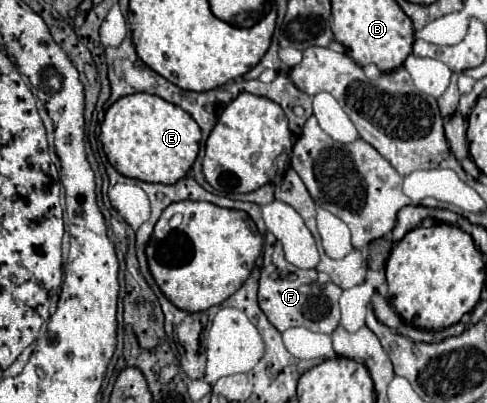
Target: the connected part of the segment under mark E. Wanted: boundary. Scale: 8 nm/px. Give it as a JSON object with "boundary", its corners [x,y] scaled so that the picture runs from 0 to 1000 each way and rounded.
{"boundary":[[[273,231],[236,251],[207,310],[207,355],[224,404],[257,439],[298,454],[355,459],[384,434],[409,380],[413,320],[372,266],[306,231]]]}

